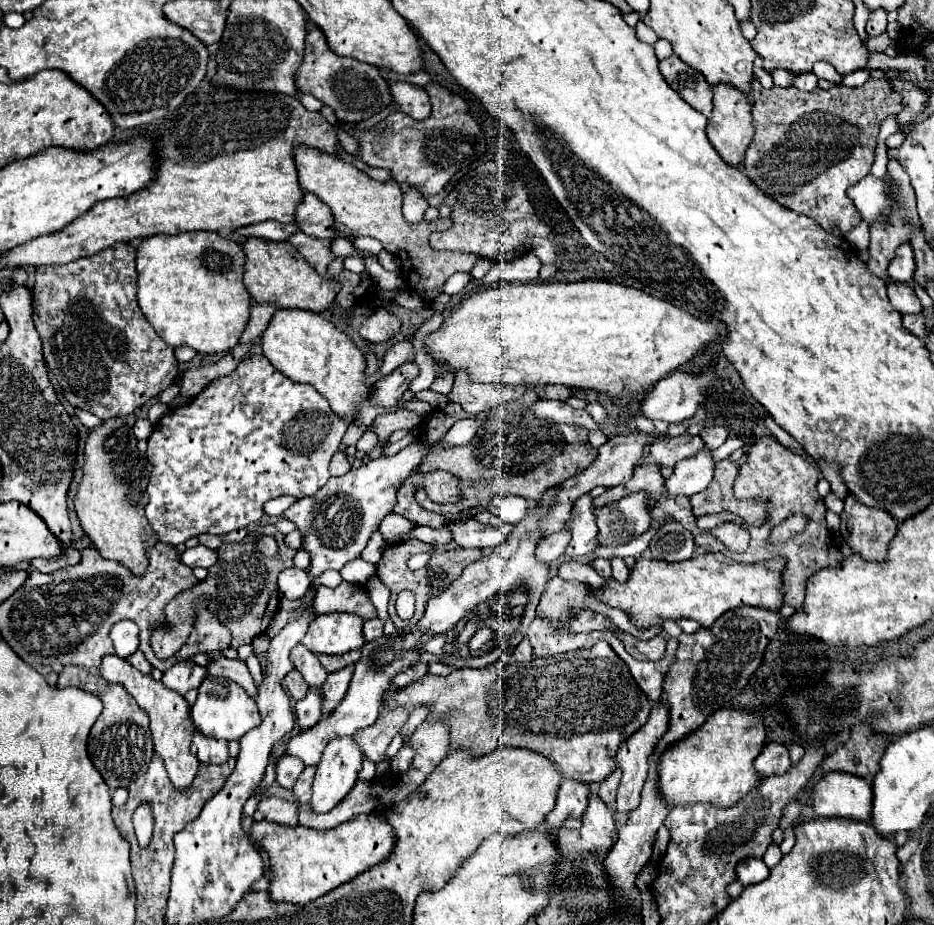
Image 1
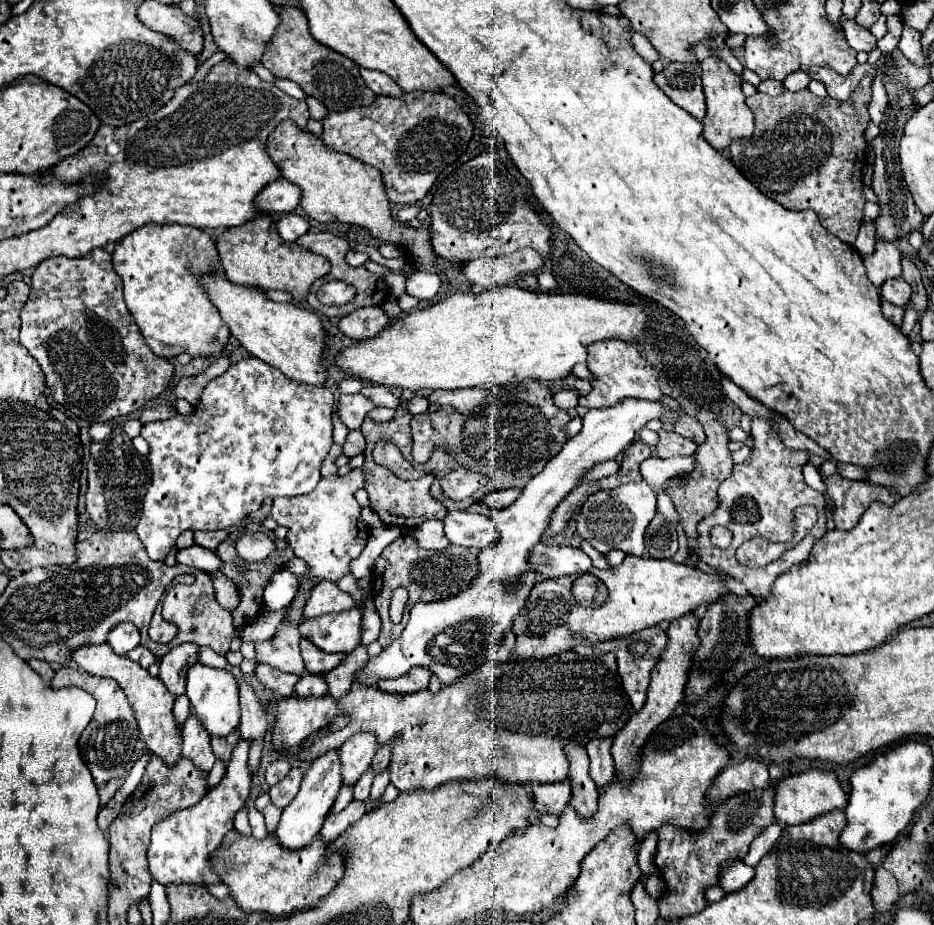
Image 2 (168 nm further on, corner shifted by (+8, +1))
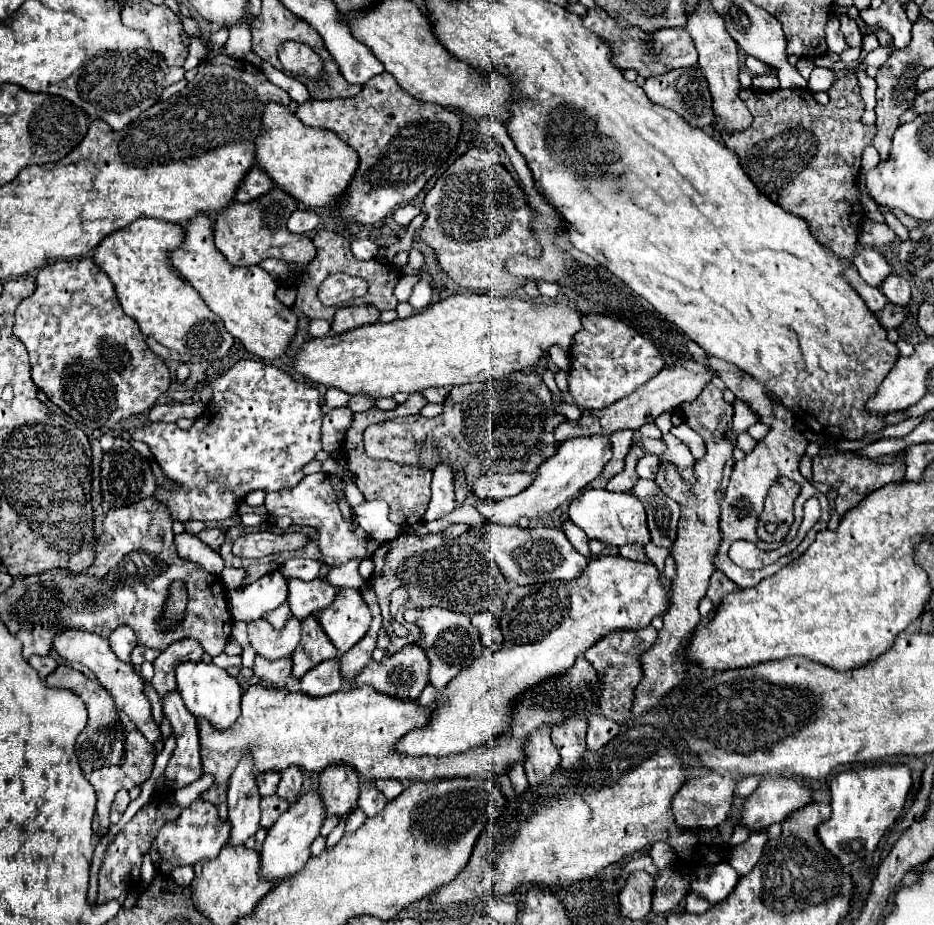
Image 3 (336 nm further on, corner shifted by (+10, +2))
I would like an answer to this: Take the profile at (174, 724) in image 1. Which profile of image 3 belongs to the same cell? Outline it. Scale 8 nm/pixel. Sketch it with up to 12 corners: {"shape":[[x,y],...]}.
{"shape":[[62,630],[54,650],[96,674],[150,744],[164,740],[144,678],[106,638]]}

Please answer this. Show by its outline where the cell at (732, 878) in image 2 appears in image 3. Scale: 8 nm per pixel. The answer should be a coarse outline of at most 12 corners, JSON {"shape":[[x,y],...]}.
{"shape":[[728,862],[700,866],[692,890],[718,904],[734,890],[738,872]]}

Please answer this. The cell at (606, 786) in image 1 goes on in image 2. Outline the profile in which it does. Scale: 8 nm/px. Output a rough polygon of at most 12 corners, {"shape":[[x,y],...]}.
{"shape":[[592,739],[590,777],[600,789],[614,775],[612,739]]}

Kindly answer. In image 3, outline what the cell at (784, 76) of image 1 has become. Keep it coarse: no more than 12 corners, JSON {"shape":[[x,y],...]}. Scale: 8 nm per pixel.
{"shape":[[754,76],[752,88],[776,90],[776,76]]}

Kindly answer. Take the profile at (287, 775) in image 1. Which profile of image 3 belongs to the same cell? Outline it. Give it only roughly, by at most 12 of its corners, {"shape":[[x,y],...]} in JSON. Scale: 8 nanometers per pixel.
{"shape":[[280,772],[258,774],[260,796],[276,794]]}

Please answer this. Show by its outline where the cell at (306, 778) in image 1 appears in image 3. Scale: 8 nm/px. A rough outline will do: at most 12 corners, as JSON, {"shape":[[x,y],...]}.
{"shape":[[288,766],[276,794],[292,804],[302,788],[302,772]]}

